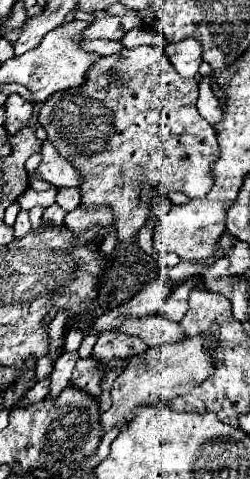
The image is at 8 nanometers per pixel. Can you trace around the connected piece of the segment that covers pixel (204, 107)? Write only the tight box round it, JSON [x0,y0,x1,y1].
[197,76,221,124]

